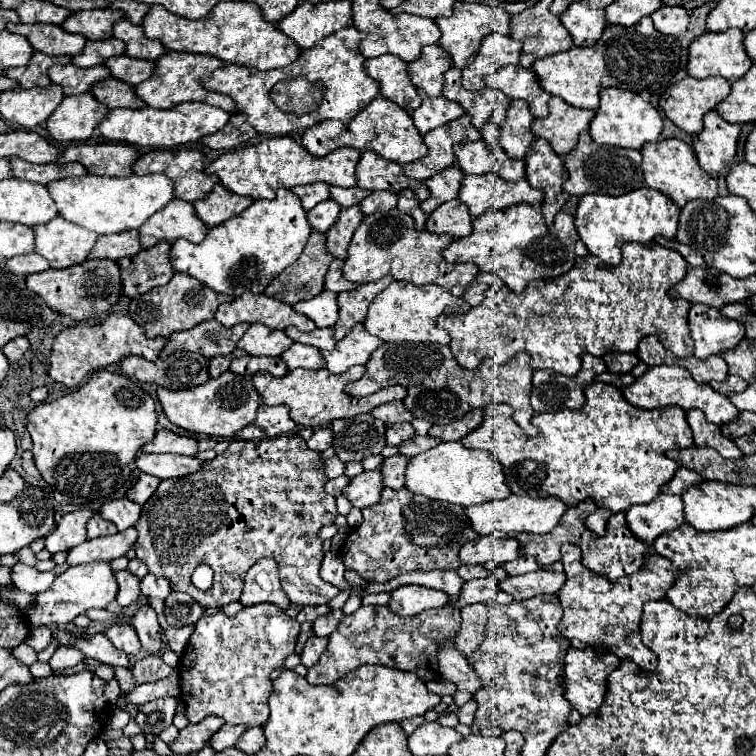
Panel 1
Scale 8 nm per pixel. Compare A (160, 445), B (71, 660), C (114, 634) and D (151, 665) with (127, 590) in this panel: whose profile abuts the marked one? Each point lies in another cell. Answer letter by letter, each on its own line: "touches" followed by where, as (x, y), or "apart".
A: apart
B: apart
C: apart
D: apart

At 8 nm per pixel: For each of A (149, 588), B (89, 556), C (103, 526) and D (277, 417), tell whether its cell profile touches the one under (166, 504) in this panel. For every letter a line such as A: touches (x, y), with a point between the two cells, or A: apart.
A: touches (164, 578)
B: touches (137, 535)
C: apart
D: touches (261, 438)

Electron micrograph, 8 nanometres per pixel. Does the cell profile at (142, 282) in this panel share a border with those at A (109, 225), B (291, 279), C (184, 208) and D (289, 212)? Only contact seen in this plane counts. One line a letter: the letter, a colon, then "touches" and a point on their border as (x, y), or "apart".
A: apart
B: apart
C: touches (156, 242)
D: touches (170, 259)

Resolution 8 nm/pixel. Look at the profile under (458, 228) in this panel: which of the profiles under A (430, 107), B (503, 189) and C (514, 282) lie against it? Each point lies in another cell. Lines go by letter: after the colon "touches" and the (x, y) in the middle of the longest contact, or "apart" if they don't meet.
A: apart
B: touches (466, 206)
C: touches (470, 231)

